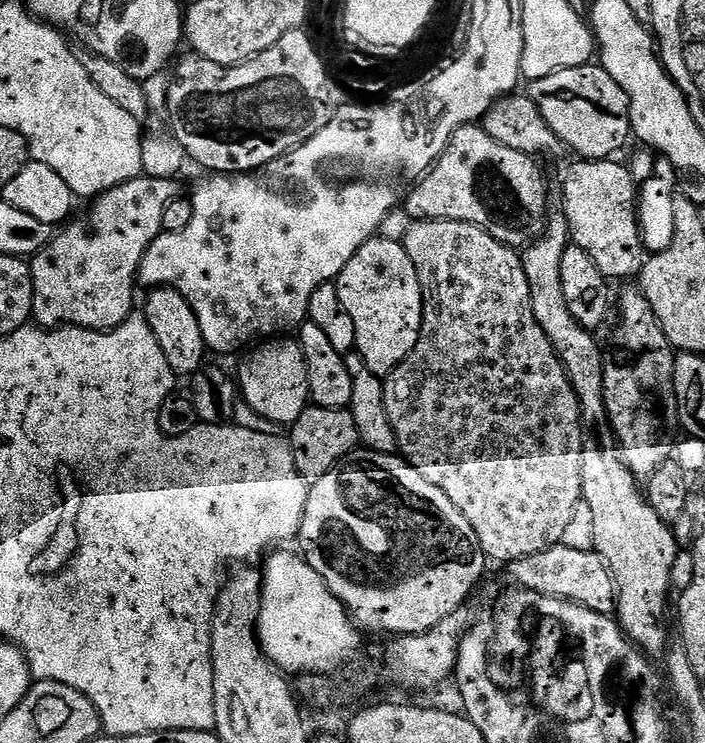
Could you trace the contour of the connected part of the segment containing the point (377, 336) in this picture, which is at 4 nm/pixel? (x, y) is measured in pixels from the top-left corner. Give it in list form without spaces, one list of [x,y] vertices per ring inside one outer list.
[[[373,238],[367,240],[357,250],[354,258],[350,258],[350,262],[346,262],[346,266],[340,271],[334,283],[338,290],[338,298],[342,298],[342,306],[346,306],[346,314],[354,318],[355,351],[359,352],[375,376],[381,378],[387,376],[414,350],[422,330],[424,299],[418,274],[414,270],[414,262],[410,262],[403,243]]]

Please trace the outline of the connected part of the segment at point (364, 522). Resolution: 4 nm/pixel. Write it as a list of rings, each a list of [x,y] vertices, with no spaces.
[[[367,450],[351,452],[346,459],[341,460],[329,472],[322,474],[322,478],[311,481],[298,537],[299,544],[301,548],[299,551],[304,560],[310,566],[314,566],[314,570],[318,570],[318,574],[326,582],[326,586],[330,586],[334,598],[338,598],[338,602],[342,604],[345,612],[352,617],[353,624],[365,633],[389,632],[389,637],[392,638],[422,634],[426,630],[438,626],[438,622],[442,622],[442,618],[450,618],[450,614],[463,609],[468,604],[466,603],[468,595],[483,576],[484,564],[486,565],[484,551],[480,548],[480,543],[470,522],[466,522],[466,518],[462,518],[462,510],[458,510],[458,506],[454,506],[454,502],[450,502],[450,498],[446,498],[446,494],[442,494],[442,490],[438,490],[438,486],[434,486],[434,482],[426,482],[426,478],[422,478],[422,474],[418,474],[418,470],[414,470],[414,466],[410,466],[399,455],[387,456],[381,452]]]

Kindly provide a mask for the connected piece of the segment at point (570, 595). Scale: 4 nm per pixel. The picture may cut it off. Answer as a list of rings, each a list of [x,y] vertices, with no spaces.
[[[563,542],[555,544],[550,550],[530,554],[521,560],[511,561],[507,565],[512,575],[512,584],[543,596],[557,596],[559,600],[571,600],[595,612],[611,613],[615,607],[616,591],[608,568],[594,550],[570,550]]]

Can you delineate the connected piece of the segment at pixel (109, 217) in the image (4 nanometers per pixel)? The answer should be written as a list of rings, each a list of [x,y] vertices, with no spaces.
[[[145,174],[134,177],[130,182],[122,182],[118,186],[114,186],[110,190],[100,193],[91,201],[92,209],[85,214],[81,220],[73,219],[71,222],[65,223],[59,229],[60,232],[36,257],[31,257],[30,263],[32,266],[32,281],[34,282],[34,302],[32,303],[32,320],[41,328],[59,328],[61,326],[71,326],[73,328],[89,328],[95,332],[108,332],[111,328],[118,327],[123,320],[127,320],[133,315],[132,295],[138,289],[137,276],[140,271],[140,263],[144,257],[144,252],[156,241],[162,234],[160,231],[160,223],[162,222],[162,210],[170,202],[181,199],[179,179],[166,179],[150,177]]]

